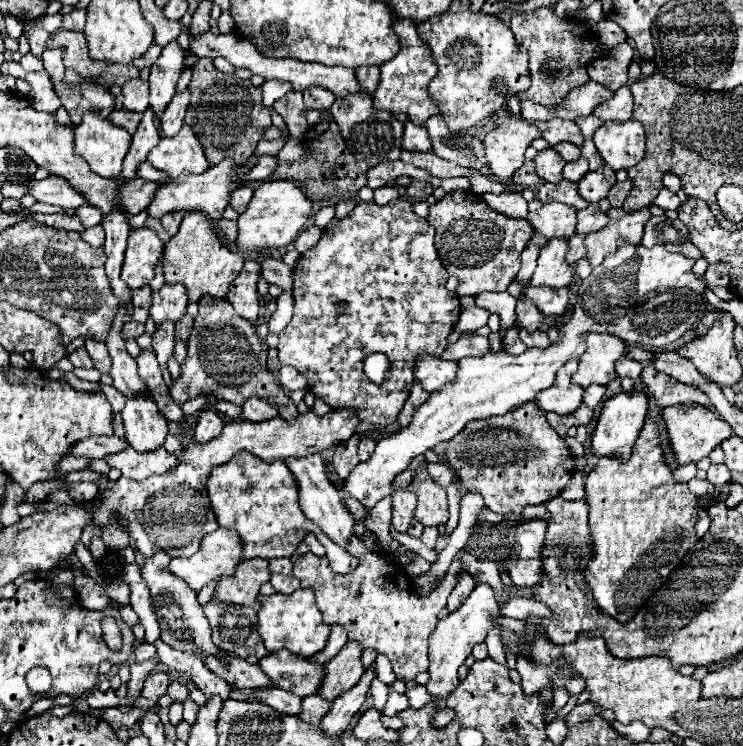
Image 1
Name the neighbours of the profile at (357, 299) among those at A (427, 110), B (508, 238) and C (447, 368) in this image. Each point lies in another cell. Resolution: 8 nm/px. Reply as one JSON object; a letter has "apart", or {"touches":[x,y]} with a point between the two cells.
{"A":"apart","B":{"touches":[436,247]},"C":{"touches":[417,358]}}

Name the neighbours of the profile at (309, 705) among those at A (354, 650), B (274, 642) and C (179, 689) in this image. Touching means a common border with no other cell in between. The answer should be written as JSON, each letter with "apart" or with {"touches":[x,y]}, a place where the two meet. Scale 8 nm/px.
{"A":{"touches":[323,698]},"B":"apart","C":"apart"}

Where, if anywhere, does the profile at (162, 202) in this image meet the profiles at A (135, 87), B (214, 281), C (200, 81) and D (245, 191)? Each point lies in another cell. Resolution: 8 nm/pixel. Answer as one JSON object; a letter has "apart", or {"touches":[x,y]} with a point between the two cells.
{"A":"apart","B":{"touches":[203,213]},"C":{"touches":[232,160]},"D":{"touches":[234,189]}}

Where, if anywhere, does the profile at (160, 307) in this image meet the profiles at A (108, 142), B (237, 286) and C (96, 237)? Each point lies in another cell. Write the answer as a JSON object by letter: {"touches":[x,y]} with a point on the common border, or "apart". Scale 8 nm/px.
{"A":"apart","B":"apart","C":"apart"}

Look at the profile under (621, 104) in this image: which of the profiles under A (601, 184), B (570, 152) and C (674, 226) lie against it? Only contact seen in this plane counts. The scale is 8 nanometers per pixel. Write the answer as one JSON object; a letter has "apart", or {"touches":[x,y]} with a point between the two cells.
{"A":"apart","B":"apart","C":"apart"}

